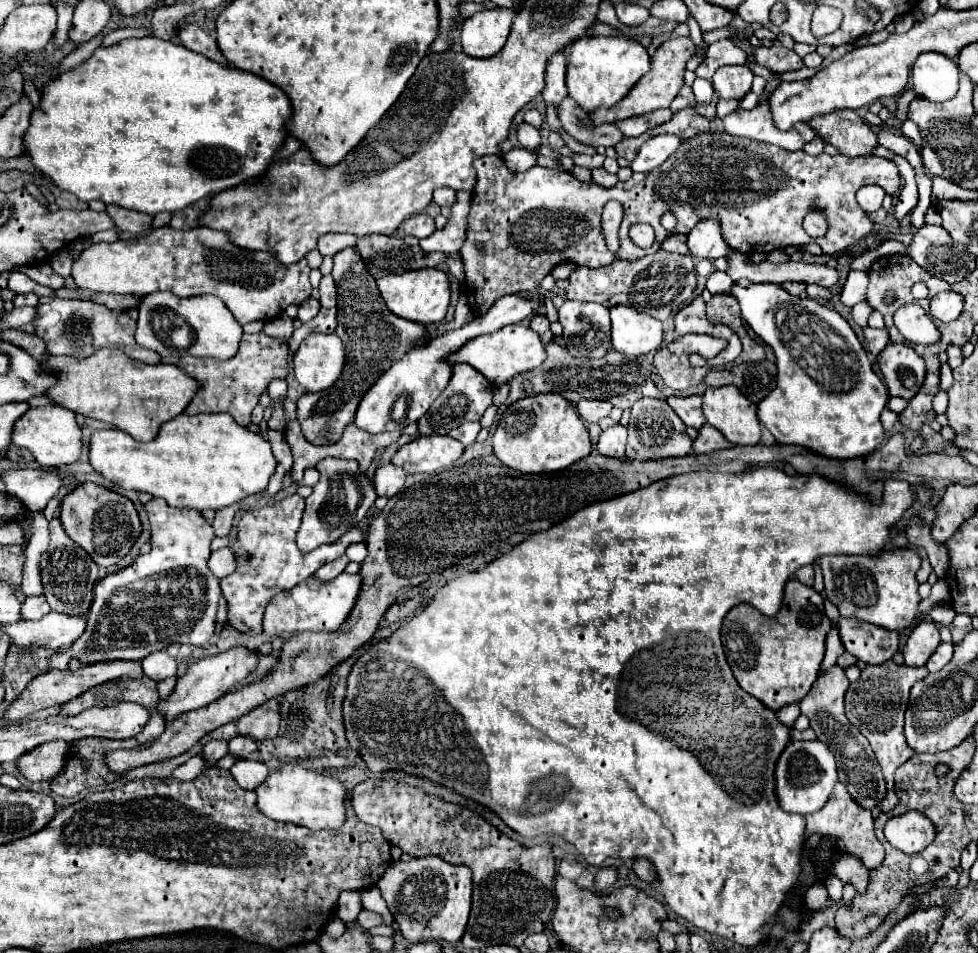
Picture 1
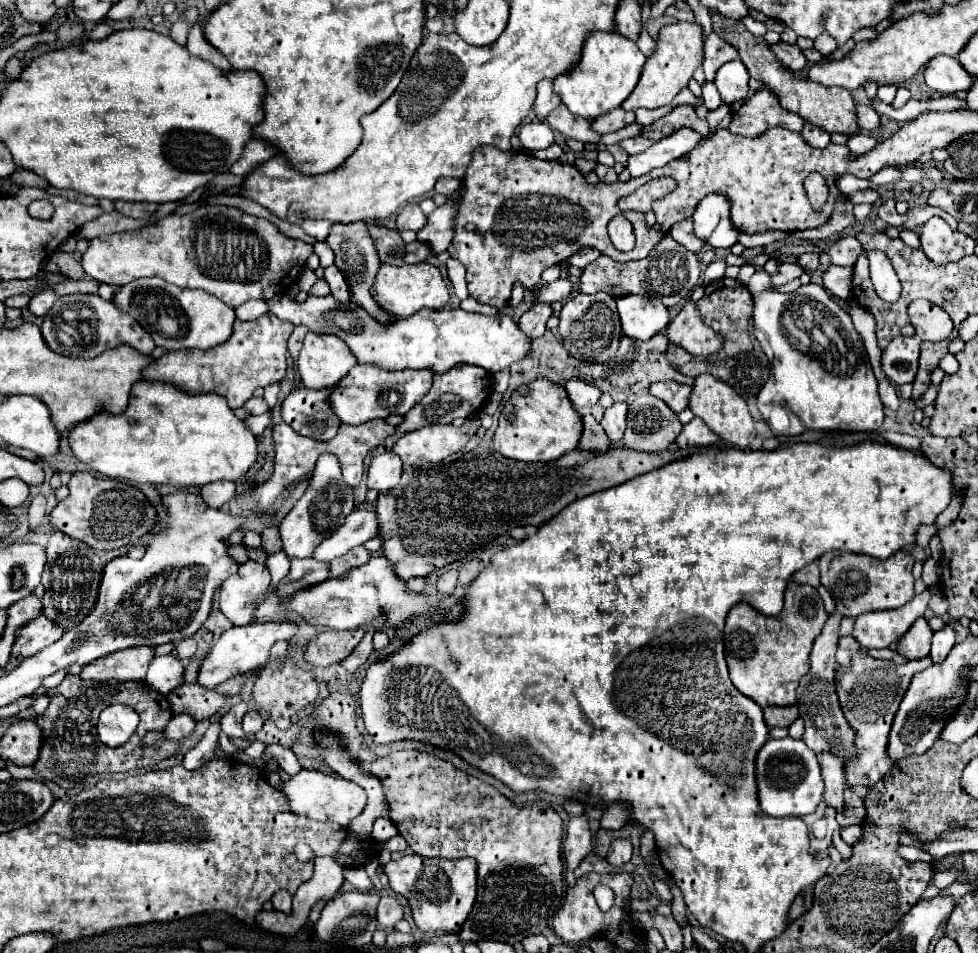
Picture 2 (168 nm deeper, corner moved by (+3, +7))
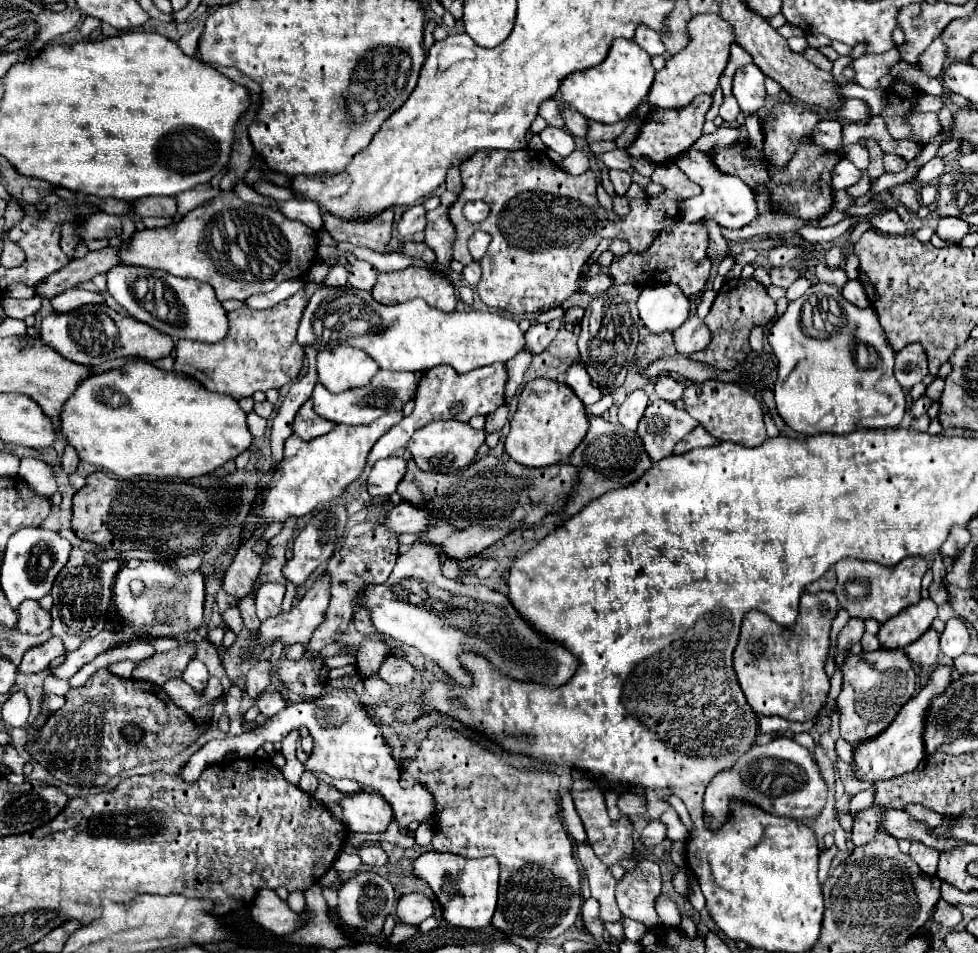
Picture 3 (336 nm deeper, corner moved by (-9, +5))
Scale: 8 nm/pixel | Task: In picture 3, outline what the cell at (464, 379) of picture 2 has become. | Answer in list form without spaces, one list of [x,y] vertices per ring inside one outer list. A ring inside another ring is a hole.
[[[440,365],[436,369],[430,369],[422,375],[416,397],[414,397],[414,411],[412,415],[404,417],[398,425],[394,425],[380,441],[372,447],[372,453],[368,457],[368,465],[374,465],[378,459],[392,457],[400,447],[406,447],[412,433],[432,421],[468,421],[474,415],[488,415],[496,411],[504,403],[504,385],[506,385],[506,369],[504,365],[486,365],[480,369],[474,369],[472,373],[456,373],[450,365]]]

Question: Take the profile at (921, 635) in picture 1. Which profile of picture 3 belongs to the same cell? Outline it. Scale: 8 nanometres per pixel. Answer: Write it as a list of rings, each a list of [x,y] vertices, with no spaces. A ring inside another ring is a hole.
[[[930,627],[918,641],[908,645],[904,651],[912,663],[930,667],[938,661],[938,655],[940,655],[940,633],[934,627]]]

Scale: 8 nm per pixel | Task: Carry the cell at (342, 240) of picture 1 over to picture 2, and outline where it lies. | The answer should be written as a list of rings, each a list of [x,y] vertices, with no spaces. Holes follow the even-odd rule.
[[[302,219],[302,223],[300,223],[300,227],[310,235],[310,237],[314,237],[316,241],[326,241],[326,237],[328,237],[328,231],[330,231],[330,225],[332,223],[328,223],[328,221],[324,221],[324,219]]]

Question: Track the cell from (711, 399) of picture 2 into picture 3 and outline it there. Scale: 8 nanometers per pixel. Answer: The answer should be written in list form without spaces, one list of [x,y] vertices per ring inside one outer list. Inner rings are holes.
[[[718,379],[692,383],[686,387],[682,401],[686,403],[686,411],[718,441],[732,441],[744,447],[758,447],[766,441],[764,413],[760,403],[736,383],[722,383]]]

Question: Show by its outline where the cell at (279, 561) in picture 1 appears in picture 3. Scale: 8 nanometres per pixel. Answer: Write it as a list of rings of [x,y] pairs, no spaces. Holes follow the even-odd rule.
[[[404,501],[392,507],[382,519],[382,525],[396,535],[422,533],[422,529],[428,529],[428,523],[428,513],[424,509],[416,509],[412,505],[406,505]]]

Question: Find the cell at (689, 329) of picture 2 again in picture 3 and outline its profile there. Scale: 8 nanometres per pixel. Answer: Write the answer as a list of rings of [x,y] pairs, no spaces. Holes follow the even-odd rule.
[[[690,317],[680,329],[676,329],[674,333],[674,343],[678,353],[682,355],[690,355],[696,351],[702,351],[708,347],[708,343],[712,341],[712,333],[706,329],[704,321],[700,317]]]

